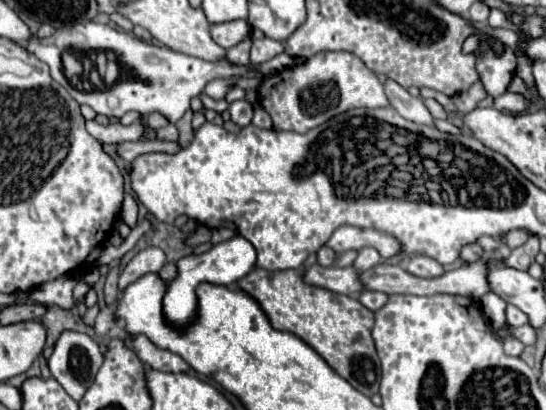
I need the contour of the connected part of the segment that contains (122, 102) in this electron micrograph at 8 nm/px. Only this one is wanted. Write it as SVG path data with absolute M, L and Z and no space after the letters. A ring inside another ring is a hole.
M95 21L83 23L83 25L71 25L69 29L59 29L55 35L51 35L47 39L33 37L27 43L27 51L31 51L37 59L41 59L43 63L47 63L51 67L51 77L59 85L63 85L79 105L89 105L99 115L107 115L107 117L121 117L127 111L137 111L145 117L153 111L157 111L157 113L165 115L171 123L175 123L189 109L191 99L203 93L203 89L209 81L229 79L229 77L237 77L237 75L257 75L249 67L237 67L225 59L209 63L199 57L191 57L181 51L173 51L169 47L159 47L149 41L141 41L141 39L133 37L131 33L125 33L121 29L115 29L111 25L101 25ZM91 49L113 51L115 55L119 55L119 61L123 61L123 65L127 67L125 77L121 81L125 81L129 85L113 85L107 91L91 91L91 93L83 93L83 91L77 91L75 87L71 87L71 83L67 81L67 77L63 73L61 55L65 51L91 51Z

